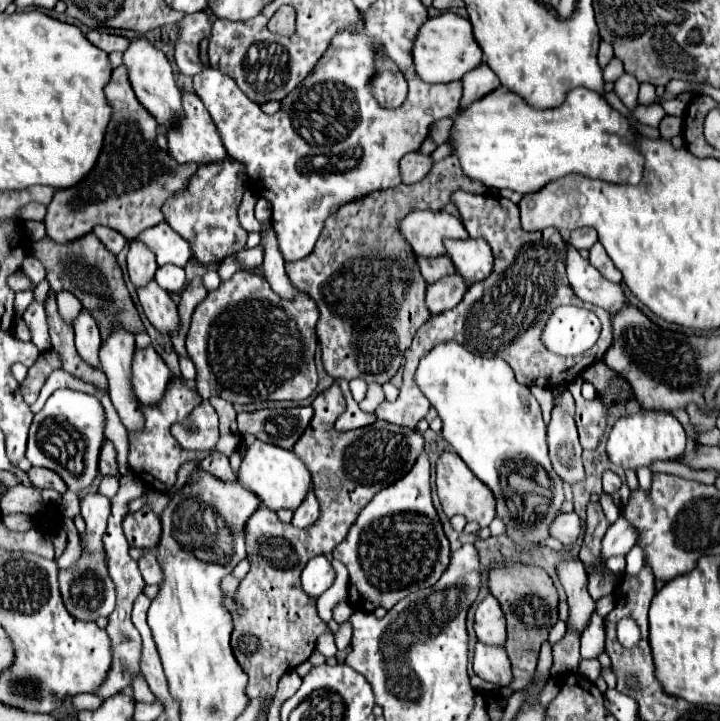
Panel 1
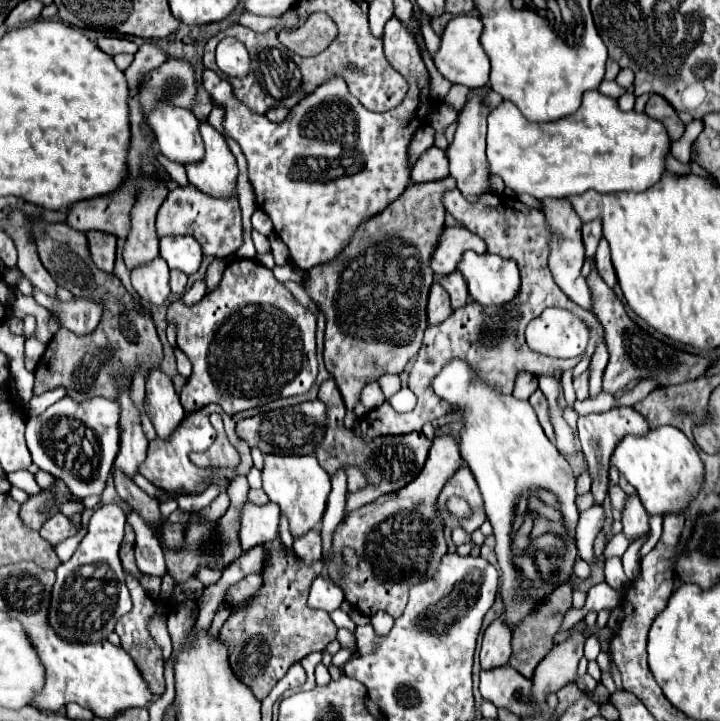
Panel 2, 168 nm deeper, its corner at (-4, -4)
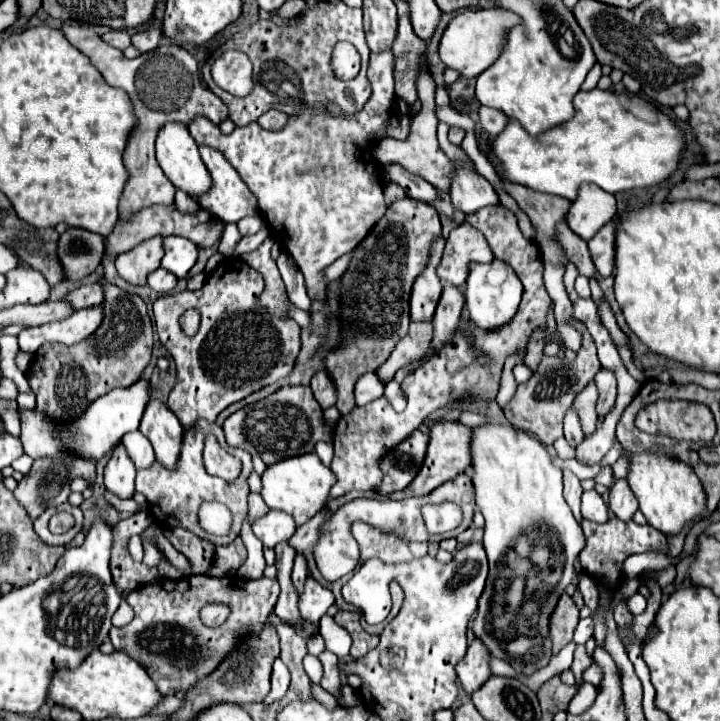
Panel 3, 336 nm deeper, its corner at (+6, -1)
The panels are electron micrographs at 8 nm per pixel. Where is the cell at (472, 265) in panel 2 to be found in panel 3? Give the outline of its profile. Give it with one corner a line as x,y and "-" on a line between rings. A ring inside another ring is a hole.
492,260
490,264
470,264
468,268
468,278
466,278
466,310
470,314
470,320
474,320
480,328
490,330
506,324
510,316
518,310
520,296
522,296
522,282
514,274
514,270
502,262
502,260

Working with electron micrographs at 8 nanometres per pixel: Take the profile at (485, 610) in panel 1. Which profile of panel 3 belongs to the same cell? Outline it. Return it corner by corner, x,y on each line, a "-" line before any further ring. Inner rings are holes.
474,640
470,646
468,646
468,652
466,656
458,662
458,680
460,684
464,686
464,690
468,694
472,694
480,684
482,680
490,678
490,652
488,648
484,646
482,640

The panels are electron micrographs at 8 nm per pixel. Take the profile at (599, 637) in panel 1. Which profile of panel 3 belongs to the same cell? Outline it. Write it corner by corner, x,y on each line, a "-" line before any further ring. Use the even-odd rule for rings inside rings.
588,616
588,618
582,618
582,620
578,622
578,626
576,626
574,642
576,642
576,644
586,644
586,640
592,638
592,628
594,628
592,618
590,618
590,616

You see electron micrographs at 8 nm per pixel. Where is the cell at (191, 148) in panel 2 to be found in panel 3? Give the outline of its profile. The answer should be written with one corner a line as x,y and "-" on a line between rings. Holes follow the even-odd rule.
166,122
158,130
158,138
156,138
156,158
160,162
160,168
168,176
168,180
176,188
186,190
190,196
202,194
202,192
206,192
206,188
210,188
210,174
206,172
206,166
204,166
204,162
202,162
202,158
198,154
198,146
196,146
194,138
190,136
188,128
182,122

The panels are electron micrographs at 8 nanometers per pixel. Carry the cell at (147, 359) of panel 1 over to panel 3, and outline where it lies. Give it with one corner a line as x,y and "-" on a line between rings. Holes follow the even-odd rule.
160,400
148,402
140,422
140,432
152,442
158,462
162,462
168,468
176,464
184,428
164,402

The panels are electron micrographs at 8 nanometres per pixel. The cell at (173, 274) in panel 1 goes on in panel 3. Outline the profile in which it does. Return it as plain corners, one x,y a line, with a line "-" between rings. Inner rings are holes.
158,268
156,272
152,272
148,276
148,286
160,294
168,294
174,290
178,278
172,274
172,272
166,272
164,268

